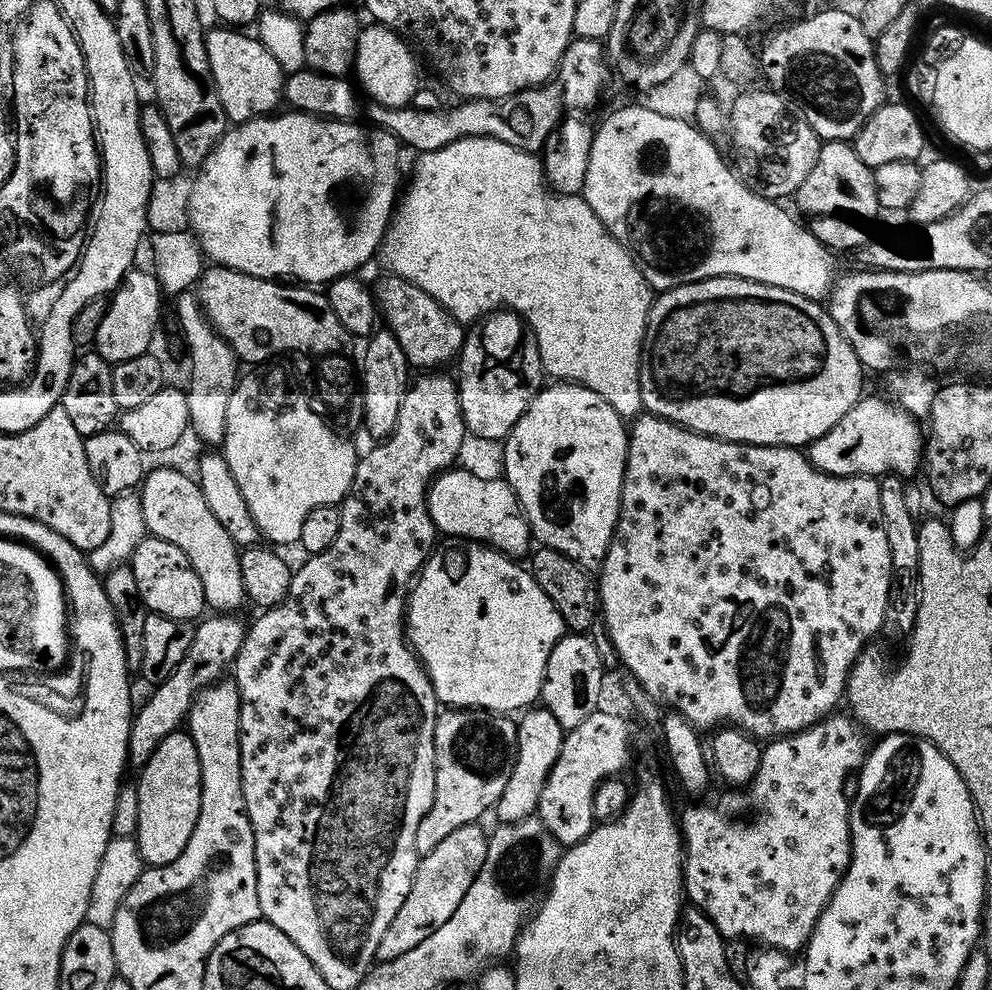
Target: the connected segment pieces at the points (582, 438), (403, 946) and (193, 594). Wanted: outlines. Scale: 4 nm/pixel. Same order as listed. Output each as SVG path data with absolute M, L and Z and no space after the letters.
M571 382L550 384L541 387L503 441L503 479L514 490L520 509L528 519L531 535L535 539L537 536L543 547L558 550L582 567L596 570L604 563L620 513L620 495L628 457L628 428L625 417L619 416L602 394L594 394L594 390Z
M476 822L458 826L458 830L446 834L446 838L442 838L434 850L423 853L417 859L410 894L406 894L406 902L398 906L398 914L394 914L390 926L386 926L386 934L382 934L382 942L378 942L377 961L393 960L406 954L406 950L414 950L414 946L430 938L430 934L434 934L434 930L443 926L450 914L458 910L462 898L466 898L466 890L470 890L486 858L488 836L480 826Z
M149 534L132 552L130 566L134 570L134 579L138 581L138 594L149 613L189 622L199 621L205 615L202 582L178 546Z

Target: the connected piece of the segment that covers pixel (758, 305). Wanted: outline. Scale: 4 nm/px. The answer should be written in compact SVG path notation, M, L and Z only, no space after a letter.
M711 276L705 280L661 291L653 299L652 308L648 312L648 329L644 332L644 346L640 349L640 402L643 411L652 412L664 420L703 436L713 436L735 444L770 446L777 450L800 447L803 449L822 438L822 434L826 434L834 426L838 426L846 410L850 410L862 399L862 393L865 391L864 376L866 377L866 372L859 358L854 354L842 330L838 330L834 318L823 303L785 288L770 286L757 280L747 280L741 276Z

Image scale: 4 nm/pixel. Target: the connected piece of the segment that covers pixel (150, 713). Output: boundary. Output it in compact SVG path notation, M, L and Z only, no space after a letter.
M208 614L195 625L196 633L190 642L190 650L186 650L186 658L178 662L174 674L161 684L151 689L152 697L144 705L135 709L132 718L132 729L128 739L127 763L139 770L154 754L158 742L177 731L185 723L192 700L203 688L209 688L225 675L224 672L233 667L236 655L244 641L245 621L239 620L236 614Z

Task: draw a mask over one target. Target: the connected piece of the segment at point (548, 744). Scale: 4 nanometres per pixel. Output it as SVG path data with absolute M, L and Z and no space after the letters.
M536 706L527 709L521 716L523 717L519 717L517 721L515 766L511 770L510 779L506 782L501 798L494 805L494 813L496 812L497 816L495 819L501 824L525 820L539 809L542 786L545 785L564 741L564 729L547 708Z

